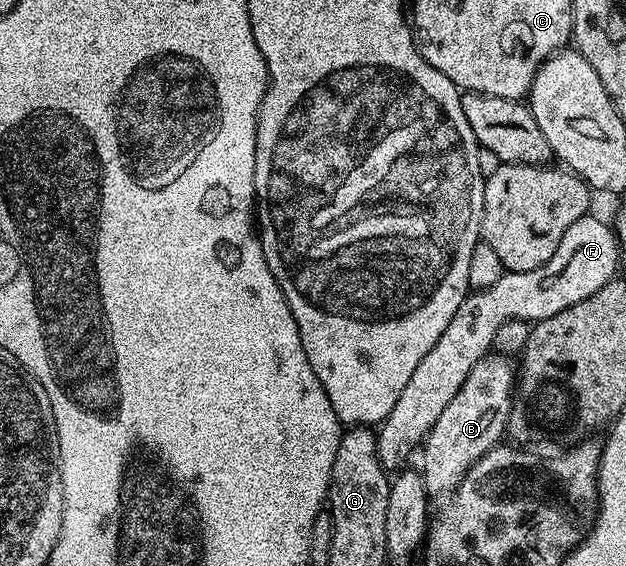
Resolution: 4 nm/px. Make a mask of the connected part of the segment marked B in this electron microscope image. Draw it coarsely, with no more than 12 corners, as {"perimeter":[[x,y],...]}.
{"perimeter":[[489,352],[420,450],[427,494],[449,495],[503,441],[516,366]]}

